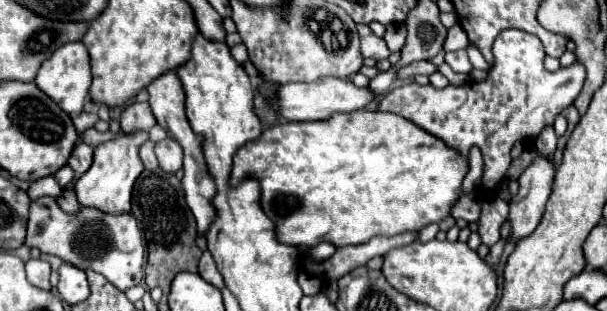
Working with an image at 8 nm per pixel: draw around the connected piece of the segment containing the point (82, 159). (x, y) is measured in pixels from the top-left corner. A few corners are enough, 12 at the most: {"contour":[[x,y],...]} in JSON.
{"contour":[[80,141],[70,155],[74,181],[92,165],[94,147]]}

